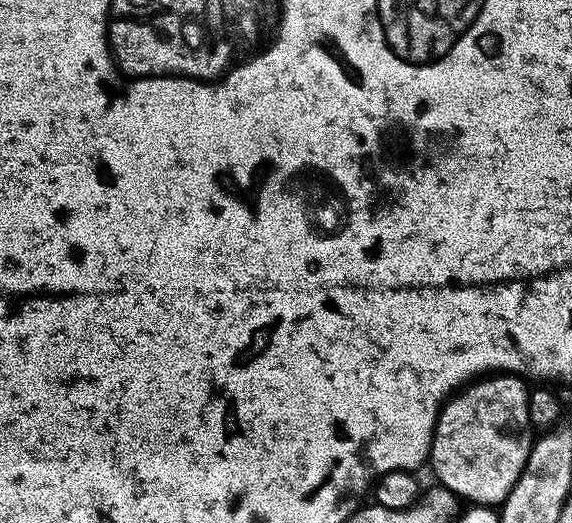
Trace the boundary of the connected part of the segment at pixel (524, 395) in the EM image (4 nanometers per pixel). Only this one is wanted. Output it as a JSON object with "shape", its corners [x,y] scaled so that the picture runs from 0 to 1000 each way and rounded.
{"shape":[[[862,713],[822,730],[773,776],[748,883],[781,937],[848,966],[883,960],[921,889],[935,841],[935,815],[923,793],[927,742],[916,730],[909,717]]]}

